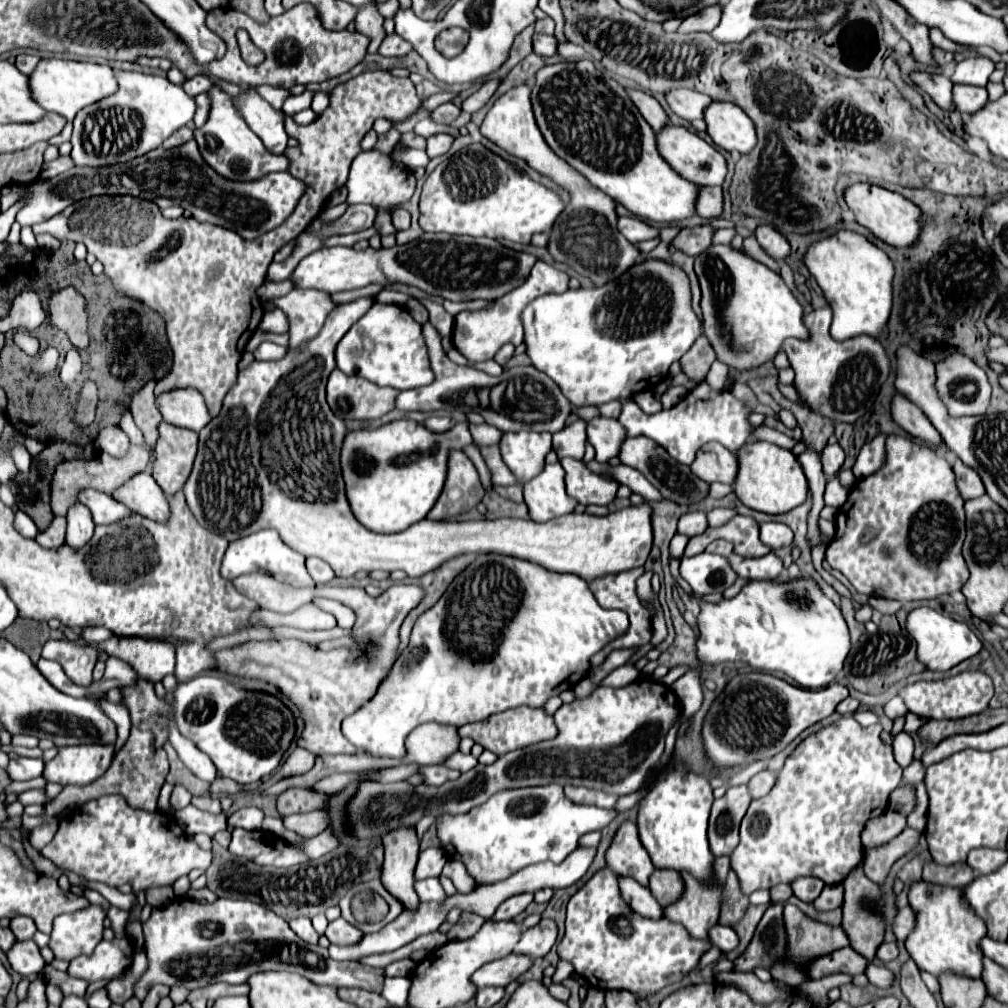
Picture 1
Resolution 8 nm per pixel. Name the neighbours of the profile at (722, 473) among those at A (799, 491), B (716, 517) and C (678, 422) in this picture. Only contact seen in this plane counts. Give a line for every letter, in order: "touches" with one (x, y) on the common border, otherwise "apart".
A: touches (737, 469)
B: apart
C: touches (712, 442)

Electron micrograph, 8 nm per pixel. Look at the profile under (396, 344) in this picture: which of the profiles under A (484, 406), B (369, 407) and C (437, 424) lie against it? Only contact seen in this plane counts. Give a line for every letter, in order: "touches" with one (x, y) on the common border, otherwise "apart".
A: touches (429, 363)
B: touches (366, 379)
C: apart

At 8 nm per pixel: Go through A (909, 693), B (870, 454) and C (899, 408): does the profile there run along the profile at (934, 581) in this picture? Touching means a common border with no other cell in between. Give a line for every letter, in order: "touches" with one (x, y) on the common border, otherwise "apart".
A: apart
B: touches (884, 464)
C: touches (923, 442)

